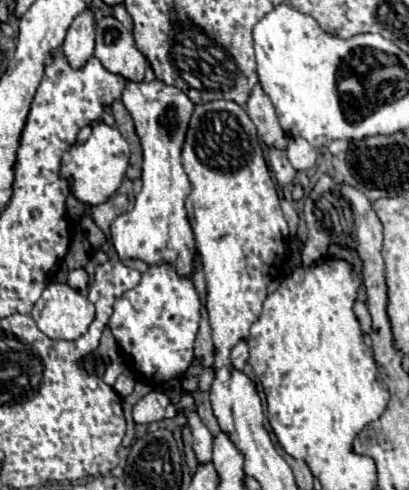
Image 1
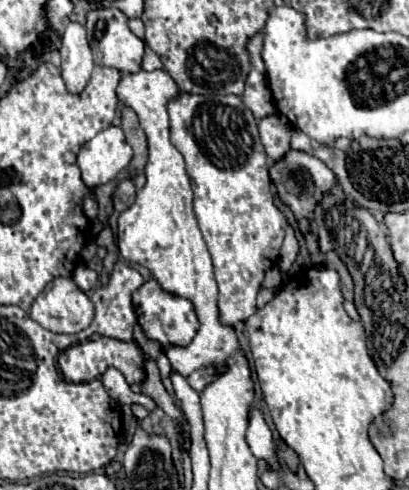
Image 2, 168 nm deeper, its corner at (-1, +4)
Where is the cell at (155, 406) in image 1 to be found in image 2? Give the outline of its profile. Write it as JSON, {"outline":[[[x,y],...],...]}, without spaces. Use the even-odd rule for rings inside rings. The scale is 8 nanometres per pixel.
{"outline":[[[109,367],[103,375],[101,375],[101,381],[105,385],[105,389],[109,391],[109,395],[119,401],[119,403],[127,403],[127,405],[133,405],[133,403],[141,403],[147,411],[153,411],[157,405],[151,397],[147,397],[143,393],[133,393],[123,377],[123,373],[115,367]]]}

